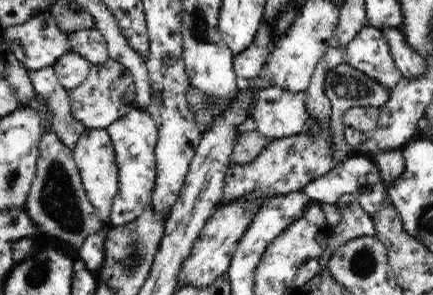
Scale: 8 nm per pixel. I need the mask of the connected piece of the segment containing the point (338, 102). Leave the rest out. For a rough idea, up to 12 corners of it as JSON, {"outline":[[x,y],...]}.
{"outline":[[341,63],[327,71],[331,100],[333,167],[353,147],[344,139],[343,114],[350,108],[381,108],[390,89]]}

